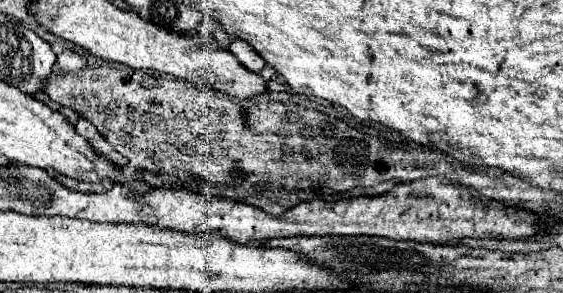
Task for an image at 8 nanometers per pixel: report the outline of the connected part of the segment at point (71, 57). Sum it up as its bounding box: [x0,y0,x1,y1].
[53,50,87,74]

